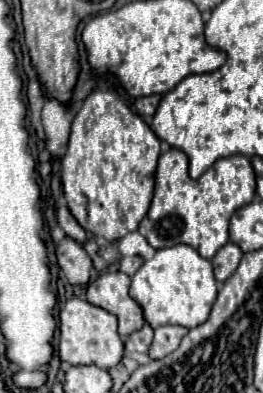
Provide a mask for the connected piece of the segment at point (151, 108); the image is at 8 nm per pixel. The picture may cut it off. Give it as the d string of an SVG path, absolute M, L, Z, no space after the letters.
M148 95L148 97L140 97L140 99L136 99L136 103L134 103L134 109L140 113L140 115L154 115L154 111L156 111L156 107L158 107L158 103L160 103L160 99L162 99L162 95Z

